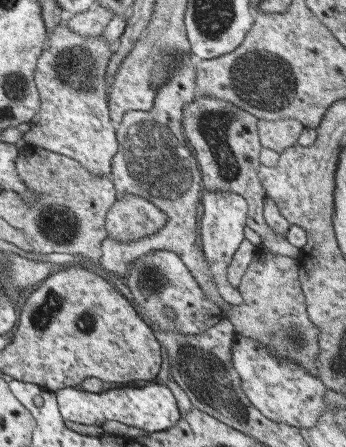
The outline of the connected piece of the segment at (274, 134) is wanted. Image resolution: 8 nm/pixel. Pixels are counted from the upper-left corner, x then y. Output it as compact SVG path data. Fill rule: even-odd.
M293 118L283 120L261 119L257 125L260 131L260 142L269 150L279 154L299 142L303 132L302 124Z

